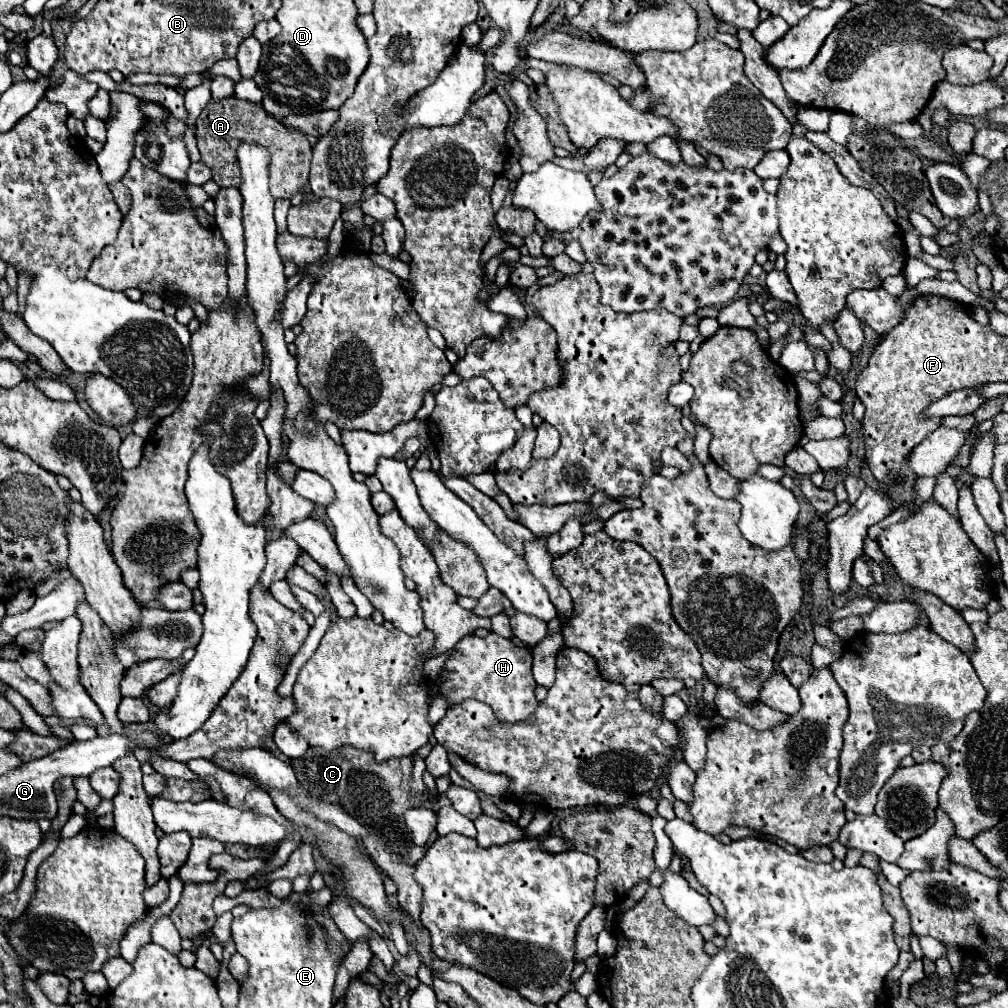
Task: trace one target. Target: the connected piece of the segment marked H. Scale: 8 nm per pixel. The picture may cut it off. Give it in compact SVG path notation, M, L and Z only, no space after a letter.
M488 632L486 638L478 638L468 634L456 644L456 652L446 662L444 670L448 676L440 686L440 692L446 696L450 704L458 704L460 700L474 698L488 704L496 718L502 722L520 722L526 720L538 700L534 696L534 676L532 676L532 658L528 648L516 646L512 640L502 638L494 632Z

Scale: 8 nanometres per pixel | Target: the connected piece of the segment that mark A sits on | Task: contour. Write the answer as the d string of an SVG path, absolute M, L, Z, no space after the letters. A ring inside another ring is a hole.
M236 96L210 100L196 120L196 136L198 136L198 150L202 154L202 160L212 168L214 172L212 178L222 188L240 186L240 166L236 160L236 144L240 140L252 140L256 144L264 144L272 152L270 186L274 198L292 198L308 182L312 146L306 134L276 122L260 102L240 100Z

